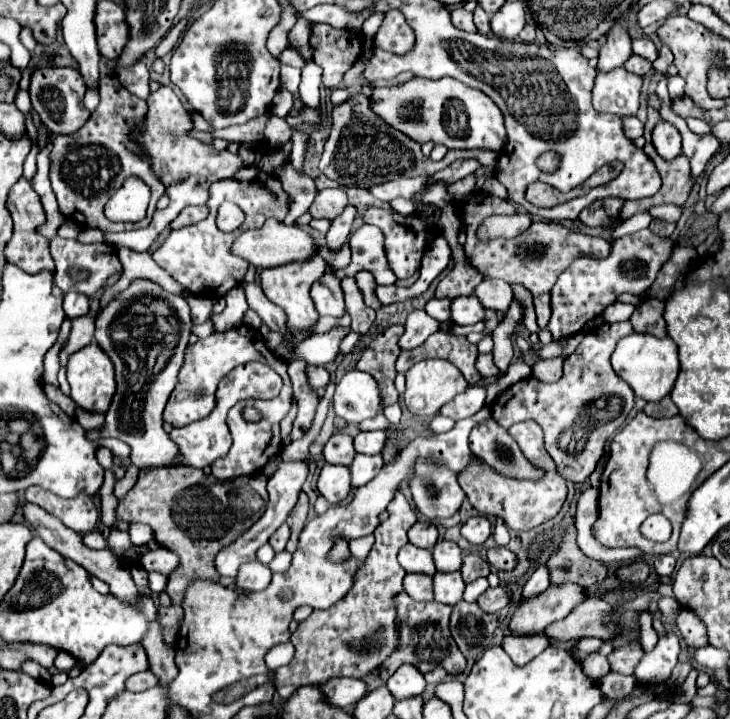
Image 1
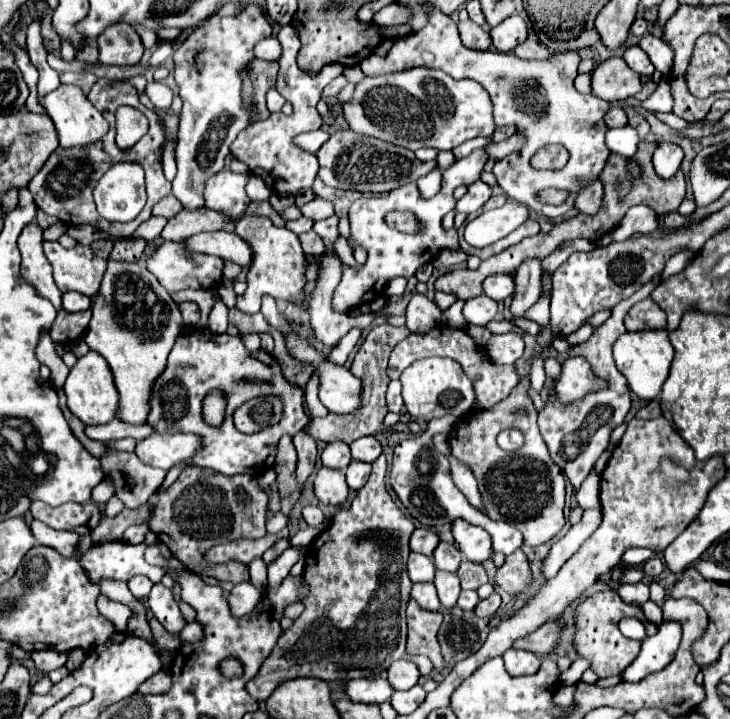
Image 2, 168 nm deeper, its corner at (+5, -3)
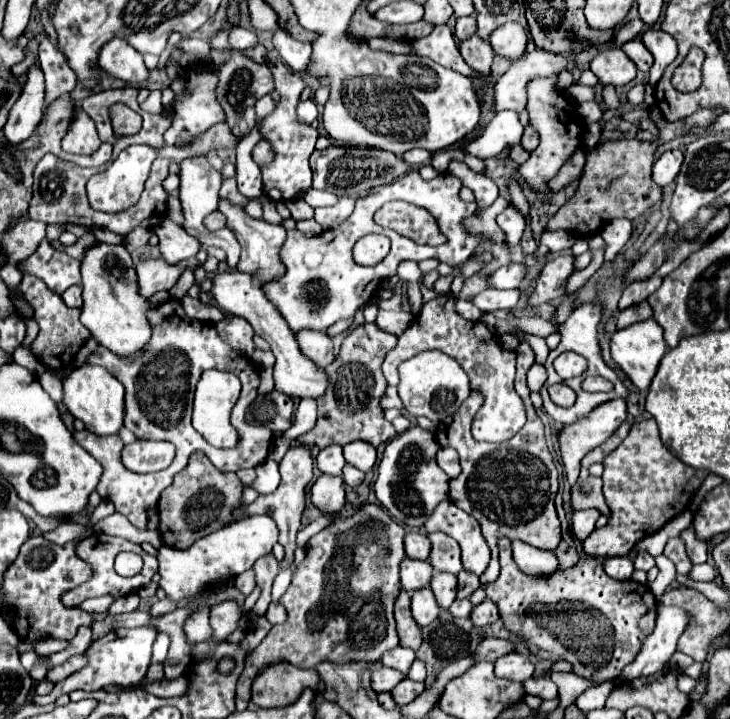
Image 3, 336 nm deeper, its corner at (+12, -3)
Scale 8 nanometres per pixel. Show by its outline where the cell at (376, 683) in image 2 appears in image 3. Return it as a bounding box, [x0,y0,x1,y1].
[372,667,404,693]

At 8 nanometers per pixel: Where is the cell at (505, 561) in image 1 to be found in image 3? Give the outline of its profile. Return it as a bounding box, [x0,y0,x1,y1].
[484,539,656,681]

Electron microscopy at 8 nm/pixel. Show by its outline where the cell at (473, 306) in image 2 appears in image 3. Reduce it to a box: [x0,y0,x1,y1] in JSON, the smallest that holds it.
[472,289,520,313]

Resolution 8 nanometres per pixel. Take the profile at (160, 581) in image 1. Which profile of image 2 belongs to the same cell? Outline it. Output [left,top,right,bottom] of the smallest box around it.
[149,583,185,633]

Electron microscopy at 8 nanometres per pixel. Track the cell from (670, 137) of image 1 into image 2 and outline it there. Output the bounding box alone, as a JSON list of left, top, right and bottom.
[653,143,683,179]

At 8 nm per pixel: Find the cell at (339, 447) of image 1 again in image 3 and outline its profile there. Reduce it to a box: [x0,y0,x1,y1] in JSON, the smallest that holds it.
[316,445,344,475]

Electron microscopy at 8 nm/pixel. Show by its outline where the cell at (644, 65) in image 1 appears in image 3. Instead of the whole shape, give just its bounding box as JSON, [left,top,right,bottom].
[622,41,654,73]

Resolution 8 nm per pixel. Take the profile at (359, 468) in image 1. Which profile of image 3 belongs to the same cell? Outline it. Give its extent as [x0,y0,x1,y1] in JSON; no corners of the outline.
[342,465,364,487]

